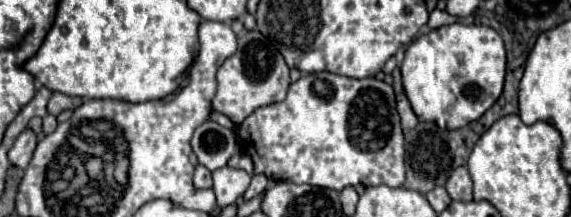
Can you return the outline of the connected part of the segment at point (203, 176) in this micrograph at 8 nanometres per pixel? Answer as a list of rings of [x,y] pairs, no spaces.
[[[196,166],[194,186],[196,186],[198,190],[208,190],[208,188],[212,188],[212,172],[206,170],[204,166]]]

